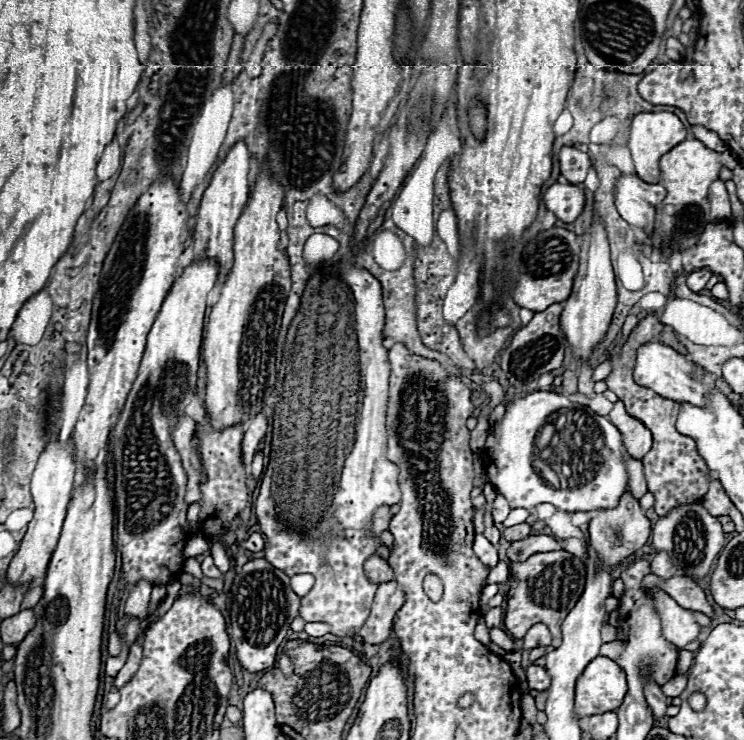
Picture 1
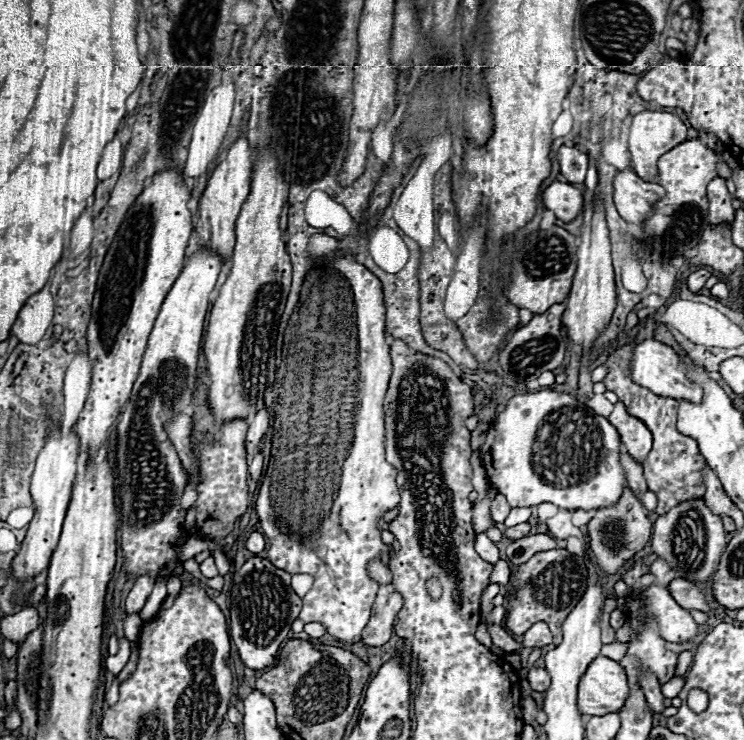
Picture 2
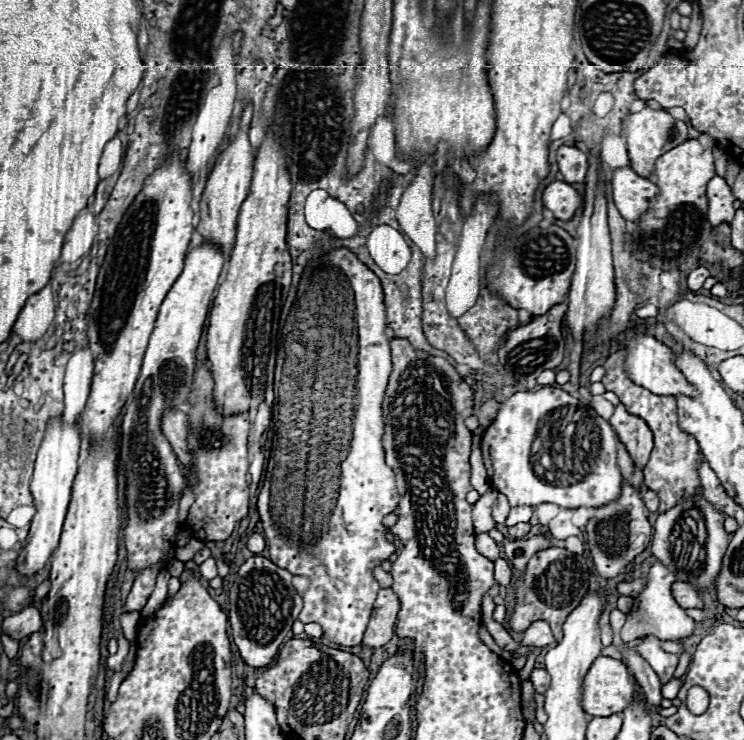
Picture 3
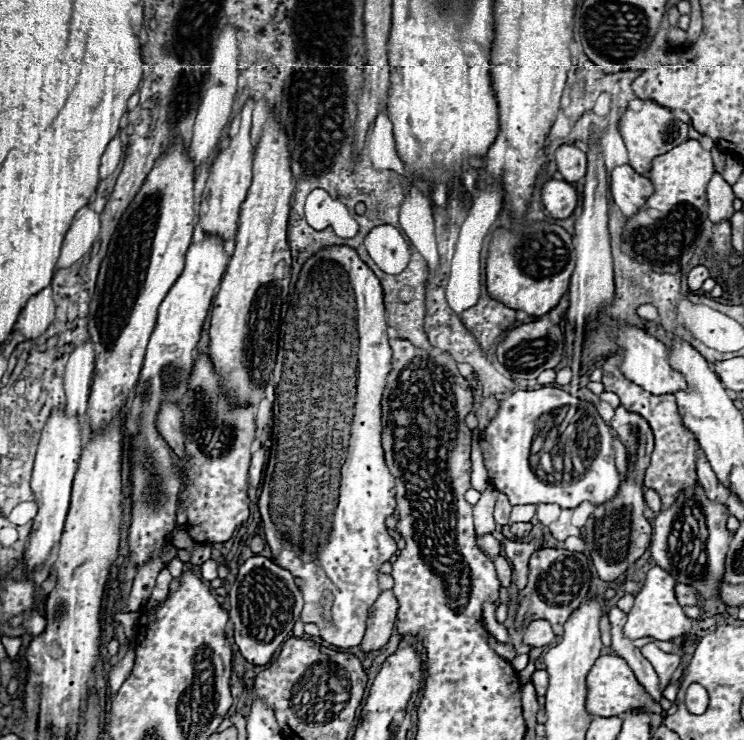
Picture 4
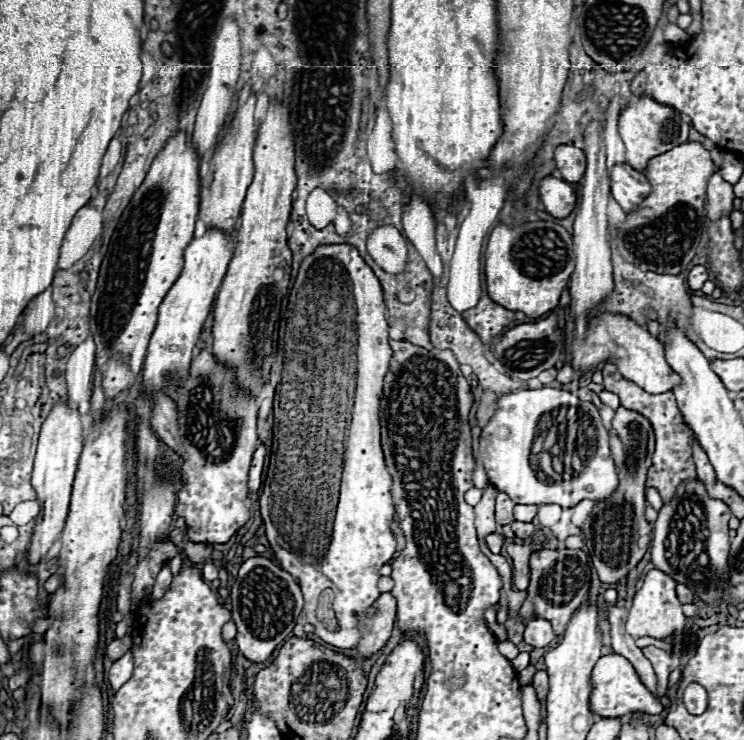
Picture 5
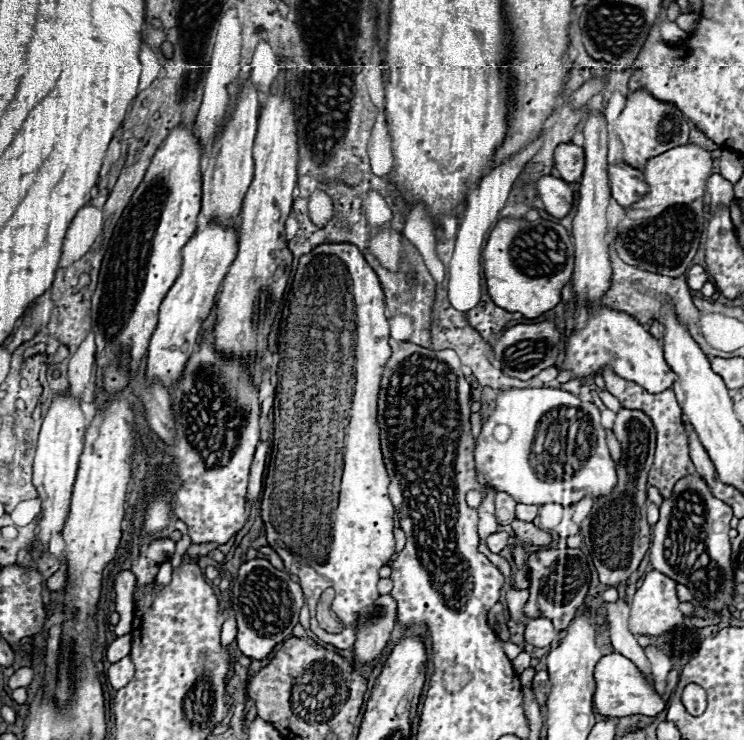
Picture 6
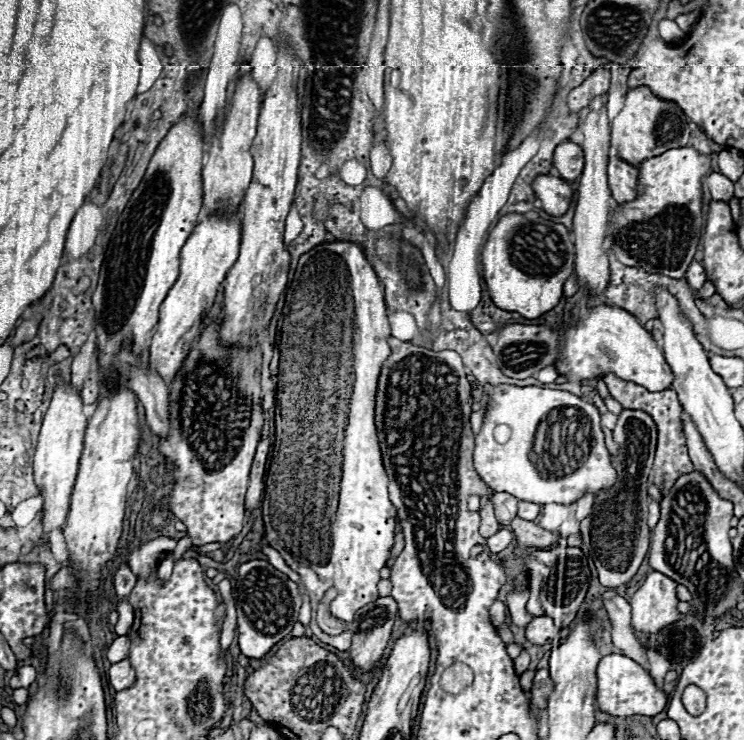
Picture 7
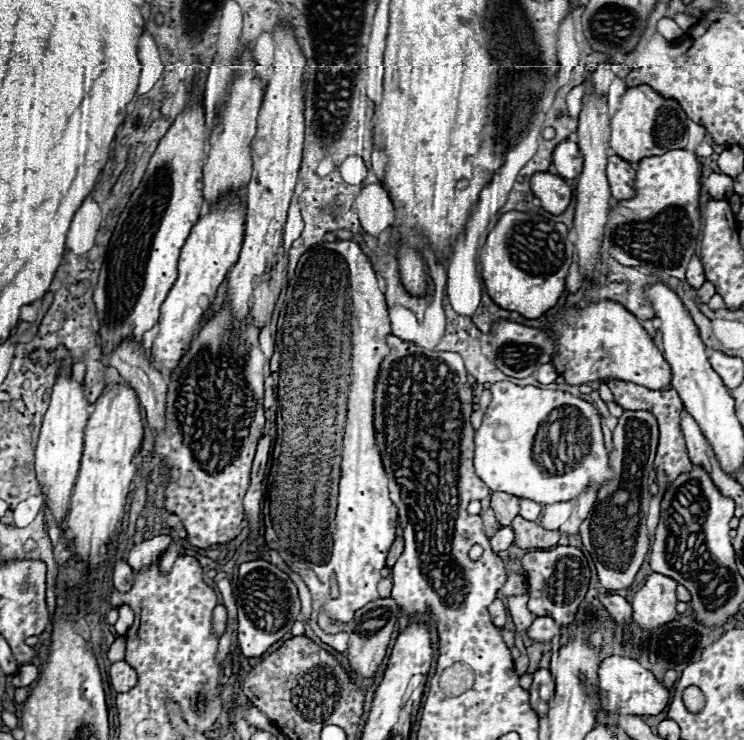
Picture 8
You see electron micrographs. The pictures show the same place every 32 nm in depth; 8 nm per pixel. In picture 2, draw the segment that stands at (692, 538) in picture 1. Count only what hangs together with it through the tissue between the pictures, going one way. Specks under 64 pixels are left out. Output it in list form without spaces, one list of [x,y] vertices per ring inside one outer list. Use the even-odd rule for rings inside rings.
[[[702,498],[686,500],[672,508],[670,512],[658,516],[652,532],[652,550],[658,558],[666,560],[674,568],[678,578],[690,580],[694,584],[710,584],[718,570],[720,556],[726,548],[726,532],[722,528],[722,516],[714,514]]]

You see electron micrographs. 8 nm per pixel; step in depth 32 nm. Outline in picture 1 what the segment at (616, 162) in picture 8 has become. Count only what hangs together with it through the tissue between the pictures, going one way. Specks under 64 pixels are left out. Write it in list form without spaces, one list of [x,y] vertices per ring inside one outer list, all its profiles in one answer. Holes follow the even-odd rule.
[[[620,174],[616,180],[616,208],[620,216],[628,224],[638,226],[646,232],[652,228],[662,196],[666,196],[666,188],[660,184],[648,184],[638,176]]]

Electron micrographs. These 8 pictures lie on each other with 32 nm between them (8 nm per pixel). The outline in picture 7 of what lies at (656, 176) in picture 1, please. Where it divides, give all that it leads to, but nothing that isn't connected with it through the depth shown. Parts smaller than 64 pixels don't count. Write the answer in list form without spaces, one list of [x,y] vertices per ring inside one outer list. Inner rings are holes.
[[[648,86],[632,88],[624,96],[624,108],[612,120],[612,144],[618,148],[622,160],[626,160],[628,164],[640,164],[646,158],[660,156],[670,148],[678,148],[680,136],[682,146],[686,146],[688,136],[684,136],[684,120],[686,116],[676,102],[658,98]]]

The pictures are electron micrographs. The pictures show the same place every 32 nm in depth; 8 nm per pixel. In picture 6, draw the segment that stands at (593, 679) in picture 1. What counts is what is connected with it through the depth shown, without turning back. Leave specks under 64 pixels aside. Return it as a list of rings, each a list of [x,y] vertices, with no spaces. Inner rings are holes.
[[[608,654],[602,656],[594,670],[596,678],[596,692],[594,692],[594,706],[604,716],[624,718],[632,714],[644,714],[644,716],[656,716],[664,710],[664,698],[654,690],[654,686],[648,682],[648,678],[638,670],[638,666],[624,658],[622,654]]]

